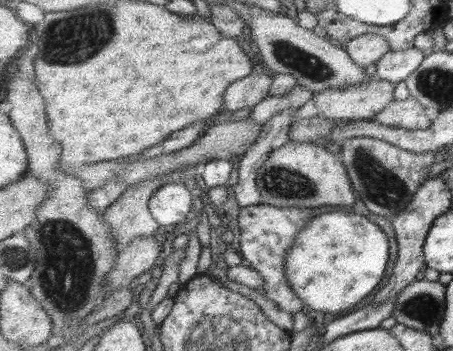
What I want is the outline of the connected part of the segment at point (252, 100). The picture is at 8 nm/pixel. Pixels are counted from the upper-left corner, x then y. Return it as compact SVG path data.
M251 74L236 81L229 86L228 91L224 94L225 108L234 112L246 107L255 107L270 95L273 80L273 76Z

